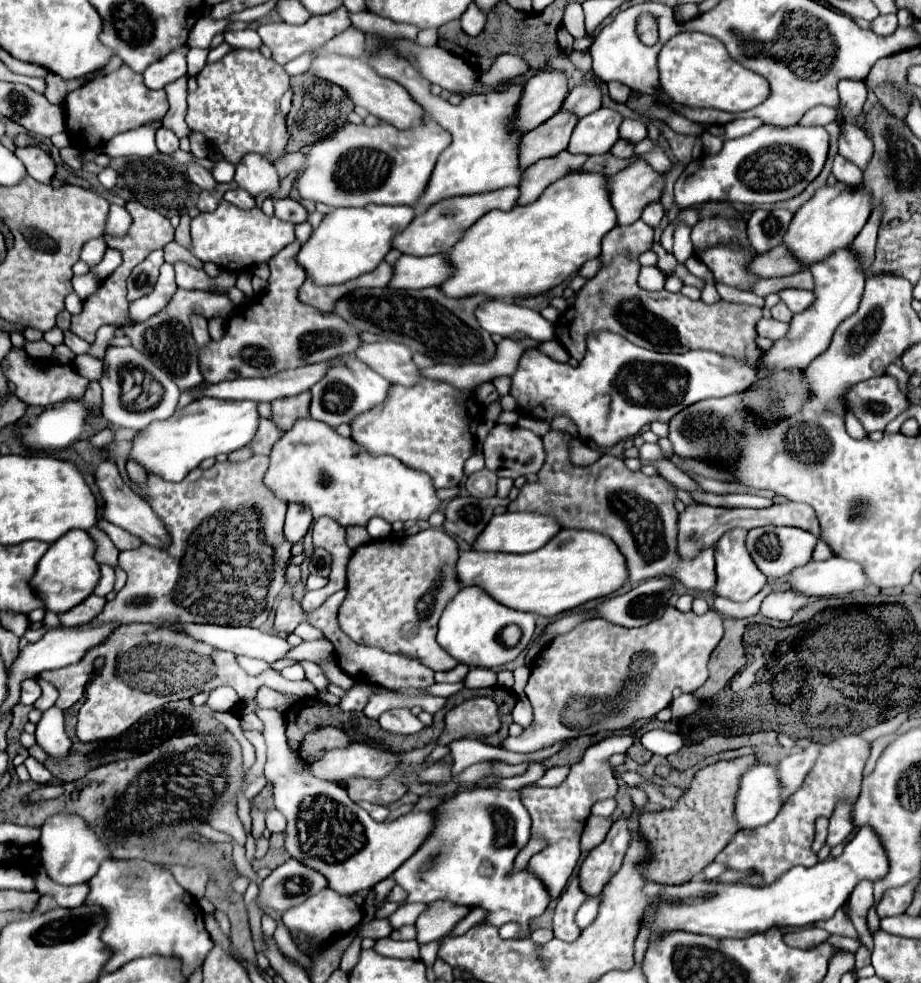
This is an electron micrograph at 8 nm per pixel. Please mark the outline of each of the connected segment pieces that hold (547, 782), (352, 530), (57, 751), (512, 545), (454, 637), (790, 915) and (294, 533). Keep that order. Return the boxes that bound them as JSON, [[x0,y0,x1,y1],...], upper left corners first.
[[530,766,570,786],[346,526,372,550],[36,706,70,758],[474,512,562,554],[438,586,534,668],[642,826,886,938],[284,504,312,542]]

